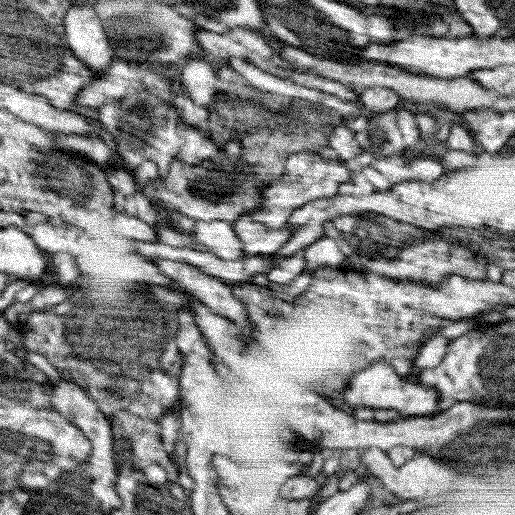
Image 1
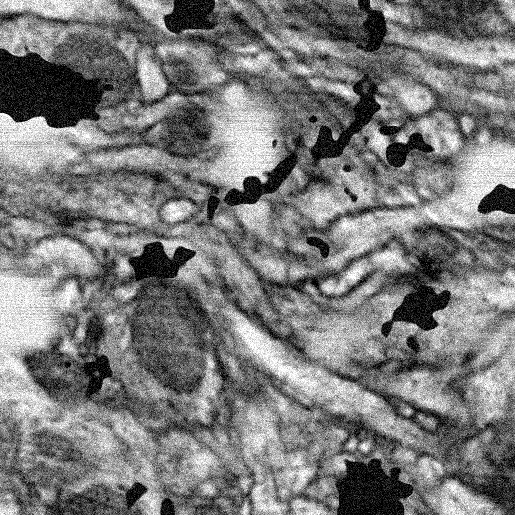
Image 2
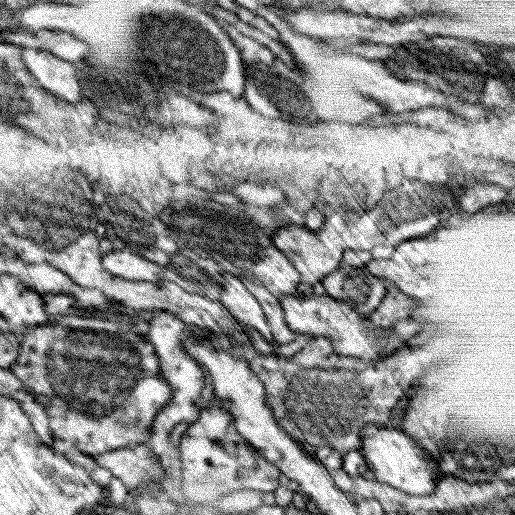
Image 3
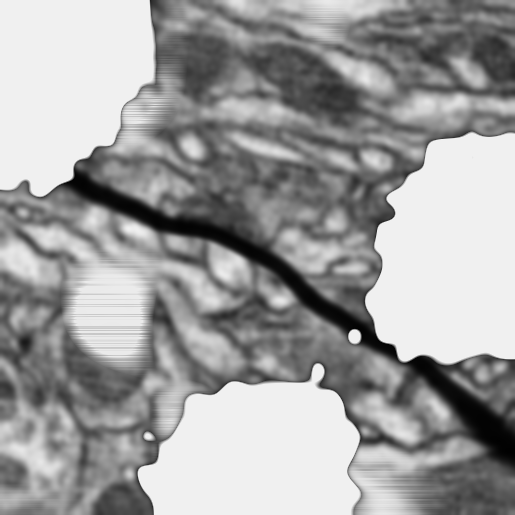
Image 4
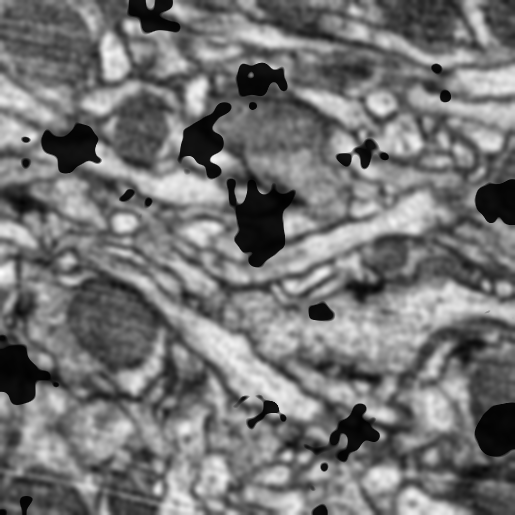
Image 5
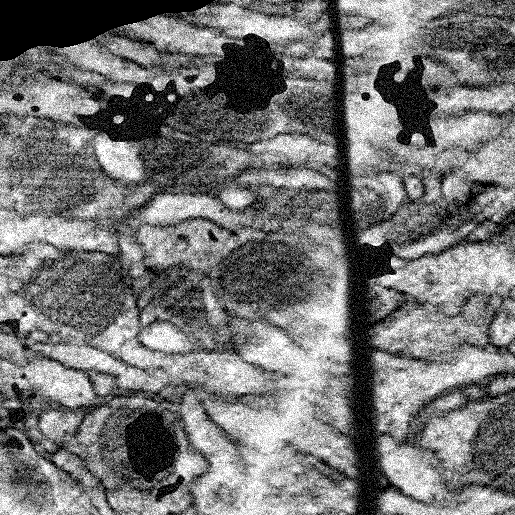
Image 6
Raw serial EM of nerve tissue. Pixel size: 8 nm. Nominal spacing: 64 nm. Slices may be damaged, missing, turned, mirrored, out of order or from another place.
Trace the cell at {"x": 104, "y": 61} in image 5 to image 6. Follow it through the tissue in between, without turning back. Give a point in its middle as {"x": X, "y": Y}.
{"x": 120, "y": 162}

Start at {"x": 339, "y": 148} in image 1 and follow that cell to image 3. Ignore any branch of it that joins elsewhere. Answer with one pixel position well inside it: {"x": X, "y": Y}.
{"x": 315, "y": 218}

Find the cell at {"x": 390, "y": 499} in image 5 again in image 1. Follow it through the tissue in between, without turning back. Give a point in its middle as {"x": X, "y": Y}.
{"x": 400, "y": 457}

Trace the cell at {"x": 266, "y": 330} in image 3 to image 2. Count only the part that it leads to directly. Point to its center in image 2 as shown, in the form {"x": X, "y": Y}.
{"x": 256, "y": 217}

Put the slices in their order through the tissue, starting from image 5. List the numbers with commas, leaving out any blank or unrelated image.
5, 2, 1, 4, 6, 3

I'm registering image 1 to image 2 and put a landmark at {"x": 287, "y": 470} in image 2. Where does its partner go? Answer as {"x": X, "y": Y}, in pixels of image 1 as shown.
{"x": 236, "y": 491}

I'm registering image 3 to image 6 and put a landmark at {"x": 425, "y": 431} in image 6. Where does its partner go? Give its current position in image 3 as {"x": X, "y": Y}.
{"x": 403, "y": 416}

